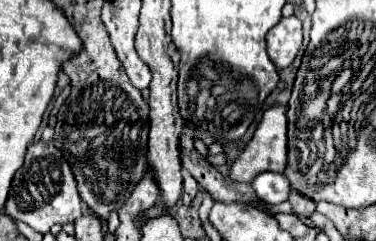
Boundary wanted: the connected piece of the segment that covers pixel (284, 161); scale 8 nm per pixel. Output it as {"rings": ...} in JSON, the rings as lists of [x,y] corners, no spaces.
{"rings":[[[272,106],[264,112],[262,122],[258,124],[258,130],[254,132],[254,138],[246,144],[244,152],[236,158],[236,162],[230,168],[230,178],[234,182],[246,182],[250,184],[252,178],[256,178],[262,172],[280,172],[284,174],[288,166],[288,144],[286,144],[286,108],[284,106]]]}

